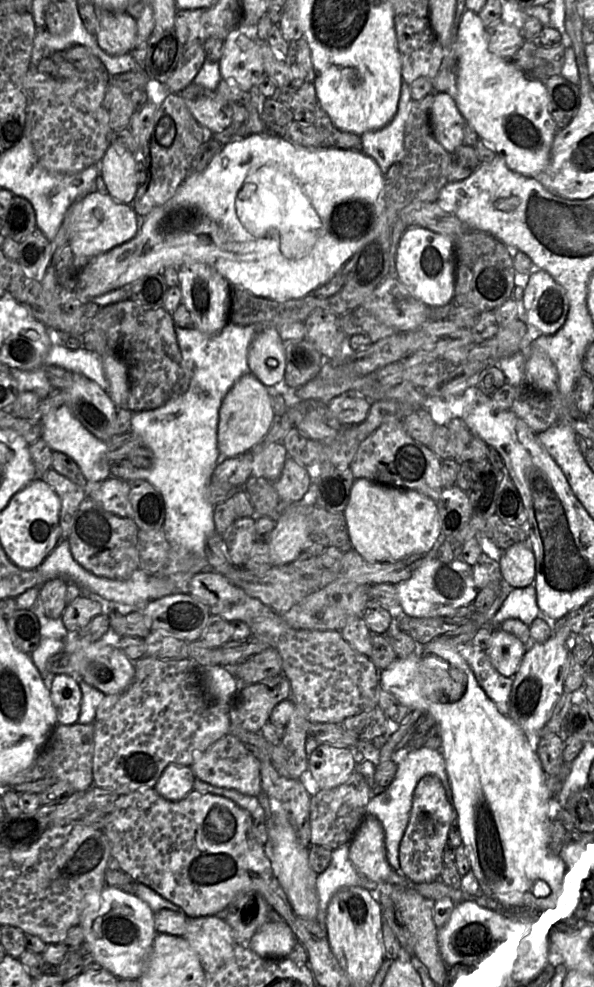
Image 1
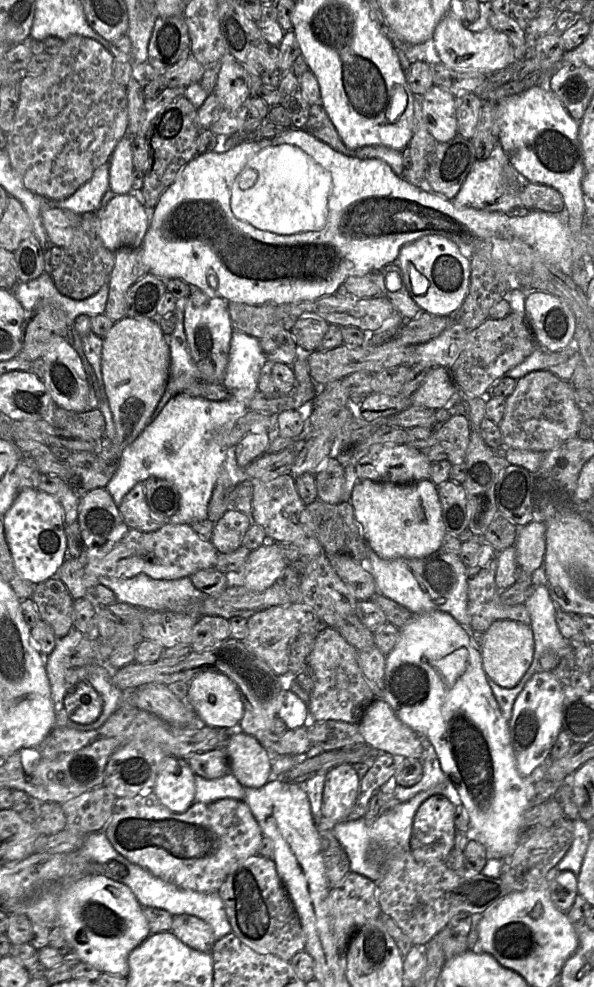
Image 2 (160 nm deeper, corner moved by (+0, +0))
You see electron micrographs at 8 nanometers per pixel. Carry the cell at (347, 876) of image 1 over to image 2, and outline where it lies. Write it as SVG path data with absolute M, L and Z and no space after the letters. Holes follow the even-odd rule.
M427 790L417 794L415 797L413 797L407 802L399 802L393 807L391 807L389 810L382 811L375 818L375 821L372 824L366 824L365 820L363 818L360 818L359 820L356 821L340 821L335 825L333 825L331 827L331 830L334 836L341 843L341 845L343 846L344 850L346 851L349 857L351 871L364 875L373 880L374 882L377 882L379 878L383 875L383 866L376 867L373 863L370 863L369 860L367 859L367 850L369 849L370 846L371 848L378 849L378 852L384 853L386 857L386 862L388 861L389 858L393 856L393 853L396 853L397 851L410 850L409 849L410 837L415 814L418 808L421 806L421 804L428 797L436 793L438 793L438 791Z

